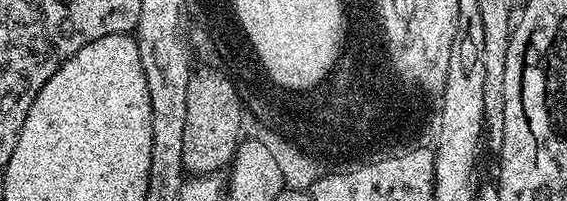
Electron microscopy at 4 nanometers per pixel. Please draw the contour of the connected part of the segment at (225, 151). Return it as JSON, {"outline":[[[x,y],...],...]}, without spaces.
{"outline":[[[194,68],[187,84],[187,121],[183,134],[183,167],[189,175],[217,175],[232,162],[243,140],[243,102],[237,86],[217,69]]]}

